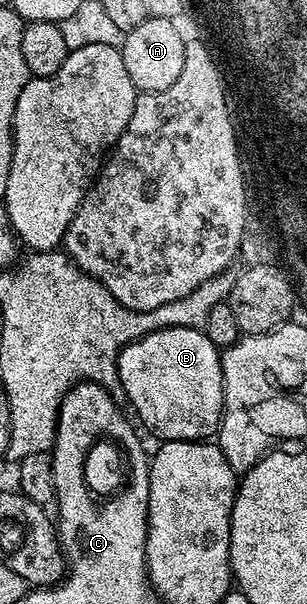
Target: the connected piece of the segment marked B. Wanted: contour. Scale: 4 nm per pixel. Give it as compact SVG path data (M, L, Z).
M164 327L161 331L149 331L120 350L116 362L119 386L124 386L137 417L157 435L157 440L208 441L219 432L220 421L224 417L221 354L221 348L213 344L203 330L195 327Z

